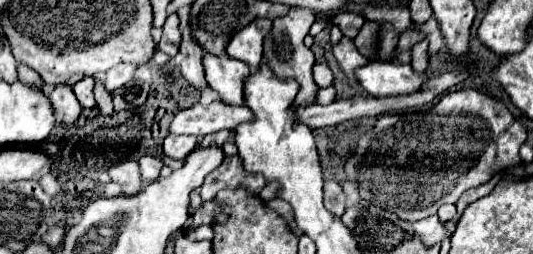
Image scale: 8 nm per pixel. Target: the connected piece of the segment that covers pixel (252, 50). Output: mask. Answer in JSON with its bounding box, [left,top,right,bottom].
[226,20,272,70]

